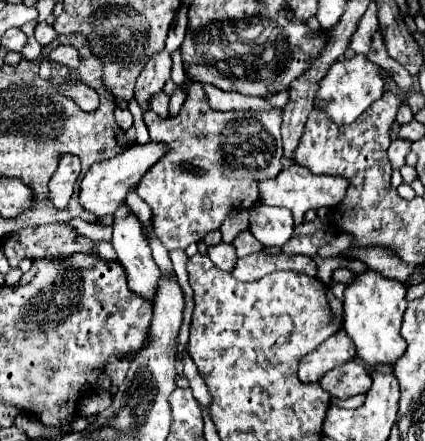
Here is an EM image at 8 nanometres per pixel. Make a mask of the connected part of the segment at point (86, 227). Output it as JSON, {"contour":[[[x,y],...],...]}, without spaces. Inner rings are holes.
{"contour":[[[71,220],[69,222],[73,228],[77,228],[81,232],[81,236],[93,240],[93,242],[101,242],[101,240],[107,240],[111,242],[111,232],[113,228],[107,226],[107,224],[87,224],[83,220]]]}

